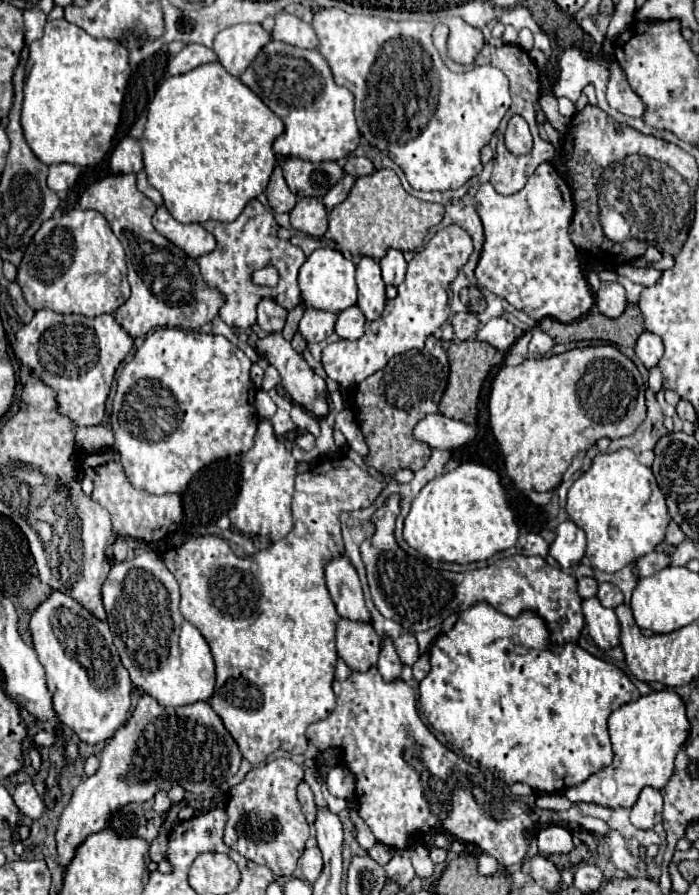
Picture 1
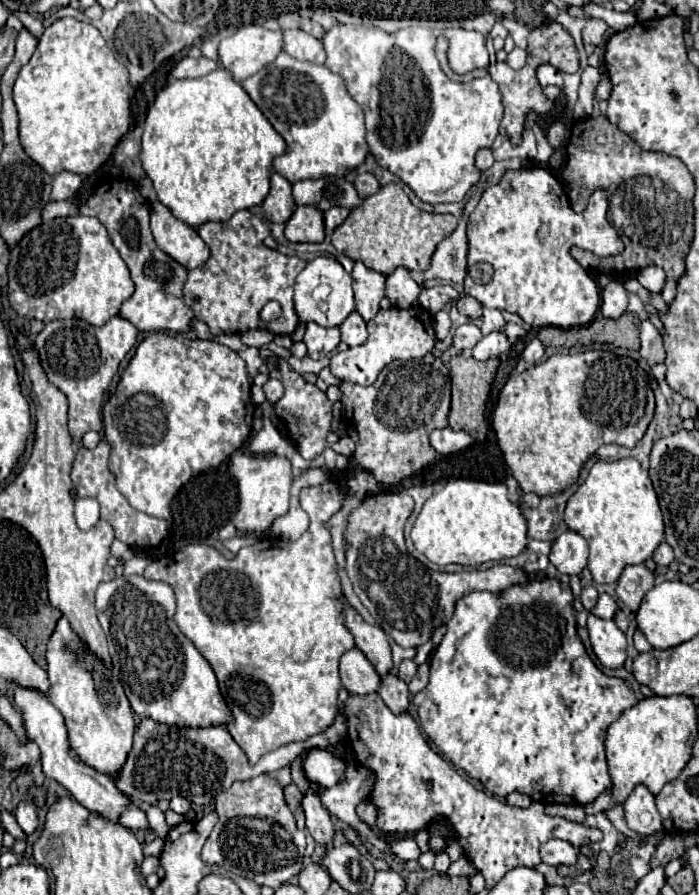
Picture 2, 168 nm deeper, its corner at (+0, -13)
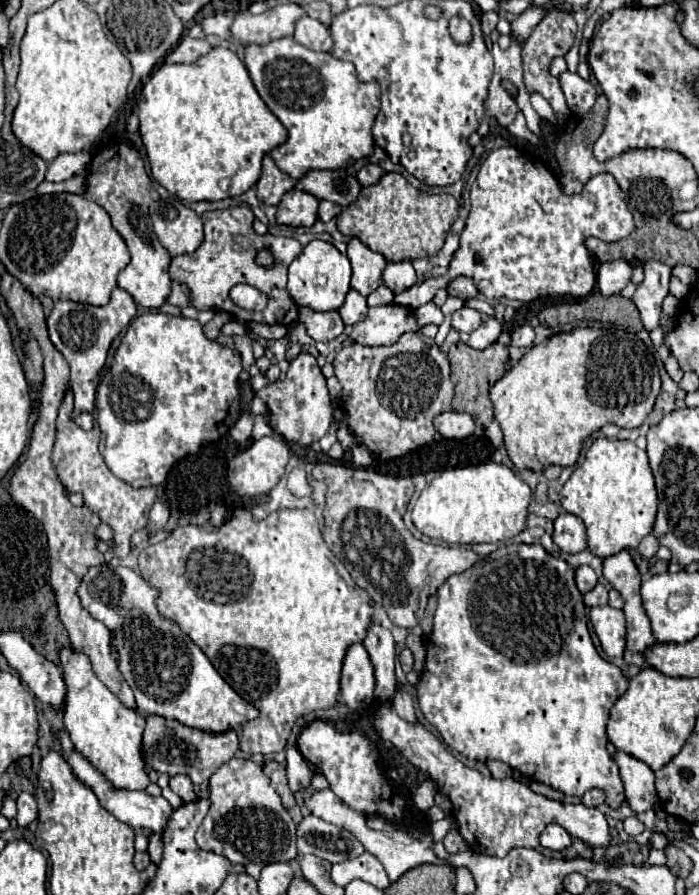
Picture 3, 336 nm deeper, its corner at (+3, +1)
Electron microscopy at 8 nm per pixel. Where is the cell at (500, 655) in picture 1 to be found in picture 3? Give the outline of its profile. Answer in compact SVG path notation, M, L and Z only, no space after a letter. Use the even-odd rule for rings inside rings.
M509 544L483 556L477 564L473 564L465 572L449 576L439 586L437 596L439 596L439 606L435 612L431 638L427 642L427 664L425 664L425 672L421 674L421 682L417 686L417 698L419 698L419 708L423 716L439 730L447 746L451 746L453 750L457 750L459 754L471 760L487 760L487 758L501 760L513 770L519 770L521 774L525 774L529 780L543 782L571 796L583 796L587 790L599 788L607 796L607 806L619 808L621 804L625 804L625 792L623 792L623 782L619 778L619 768L605 748L607 744L605 726L609 720L611 706L627 692L627 680L617 666L613 666L611 662L599 656L599 652L595 650L591 642L591 636L587 630L583 594L575 586L575 570L565 560L545 552L541 544Z

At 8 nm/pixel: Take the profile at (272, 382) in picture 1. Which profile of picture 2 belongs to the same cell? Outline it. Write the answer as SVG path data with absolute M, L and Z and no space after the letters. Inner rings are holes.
M270 378L270 380L264 384L264 394L266 394L268 402L278 402L278 400L282 398L282 394L284 394L282 382L276 380L276 378Z

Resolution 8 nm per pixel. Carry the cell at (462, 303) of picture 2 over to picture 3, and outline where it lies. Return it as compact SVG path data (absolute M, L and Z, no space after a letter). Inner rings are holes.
M457 276L453 282L449 282L447 292L449 292L449 296L457 296L457 298L463 298L463 300L477 296L477 288L475 288L473 280L467 278L467 276Z

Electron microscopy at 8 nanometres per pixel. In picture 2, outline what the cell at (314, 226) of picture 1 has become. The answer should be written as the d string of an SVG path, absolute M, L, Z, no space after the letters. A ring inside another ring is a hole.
M298 206L284 230L290 242L322 242L324 240L324 218L314 206Z

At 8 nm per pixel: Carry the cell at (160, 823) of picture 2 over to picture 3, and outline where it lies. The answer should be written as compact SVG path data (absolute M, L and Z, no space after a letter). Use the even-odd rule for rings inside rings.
M63 648L59 666L67 684L63 720L67 732L71 734L75 752L91 762L91 766L101 772L101 776L115 790L145 790L151 784L141 752L145 718L119 702L119 698L95 676L85 654L75 652L73 648Z

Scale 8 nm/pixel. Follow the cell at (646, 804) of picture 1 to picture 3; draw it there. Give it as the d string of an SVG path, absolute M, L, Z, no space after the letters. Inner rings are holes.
M619 750L615 754L615 762L619 766L627 804L631 806L631 810L635 814L639 814L639 812L655 808L659 798L657 798L655 784L653 784L653 780L655 780L653 770L645 762L641 762L625 752L619 752Z

